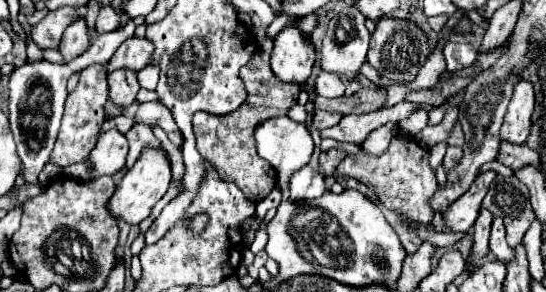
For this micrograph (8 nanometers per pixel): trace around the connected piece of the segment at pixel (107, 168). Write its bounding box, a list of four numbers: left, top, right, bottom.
[88,128,128,176]

